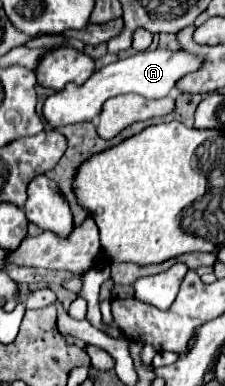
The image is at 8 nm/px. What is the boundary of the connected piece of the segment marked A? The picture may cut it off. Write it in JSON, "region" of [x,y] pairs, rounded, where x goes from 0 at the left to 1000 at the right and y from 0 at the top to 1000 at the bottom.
{"region":[[[693,127],[693,132],[631,132],[604,137],[587,148],[560,153],[524,153],[436,184],[418,184],[418,194],[364,215],[302,215],[276,236],[231,241],[187,277],[187,298],[196,298],[196,319],[222,334],[258,334],[284,324],[329,324],[329,319],[382,319],[409,313],[418,303],[444,298],[453,272],[516,246],[560,246],[560,241],[604,241],[631,246],[649,256],[711,256],[738,251],[756,241],[756,231],[773,225],[773,215],[844,189],[871,184],[898,168],[889,148],[862,148],[844,137],[818,132],[738,132],[738,127]]]}

